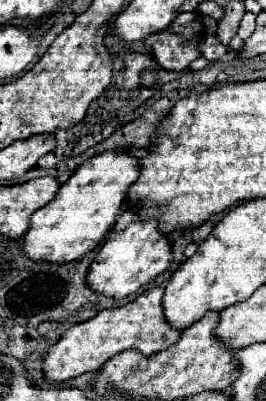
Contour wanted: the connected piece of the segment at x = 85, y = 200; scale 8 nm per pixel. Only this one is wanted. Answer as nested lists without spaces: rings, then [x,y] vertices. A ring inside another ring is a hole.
[[[125,149],[105,151],[83,163],[65,185],[59,187],[57,197],[33,213],[29,229],[23,235],[23,253],[37,263],[65,265],[81,259],[93,251],[109,233],[117,215],[125,209],[125,193],[139,177],[139,159]]]

